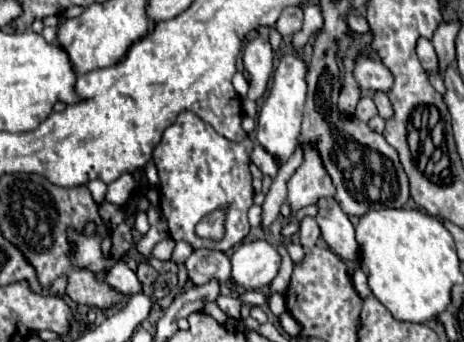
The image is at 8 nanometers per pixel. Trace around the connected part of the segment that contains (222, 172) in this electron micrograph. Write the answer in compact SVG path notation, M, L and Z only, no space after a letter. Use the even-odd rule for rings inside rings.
M191 112L179 114L179 118L165 130L159 146L155 146L153 150L153 162L159 170L161 214L165 216L169 234L175 242L185 240L193 248L213 248L227 252L249 234L247 210L253 204L253 186L249 172L251 150L253 142L249 138L245 138L243 142L231 142ZM215 210L227 210L223 240L197 236L197 222Z

